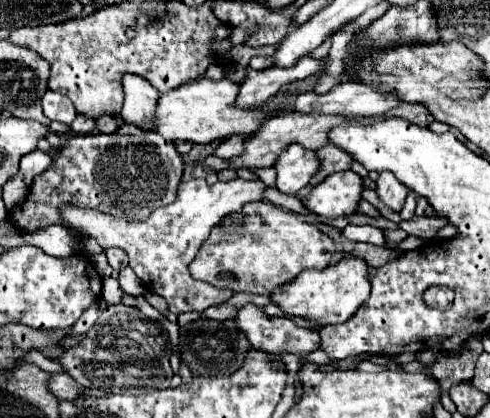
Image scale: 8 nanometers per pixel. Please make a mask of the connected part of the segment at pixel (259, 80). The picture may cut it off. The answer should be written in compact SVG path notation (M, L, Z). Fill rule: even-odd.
M305 57L297 67L281 69L281 67L269 67L263 71L249 69L249 75L245 83L241 85L241 93L235 99L235 105L239 109L255 109L265 105L285 83L291 83L293 79L305 79L305 75L313 75L317 71L317 59Z

